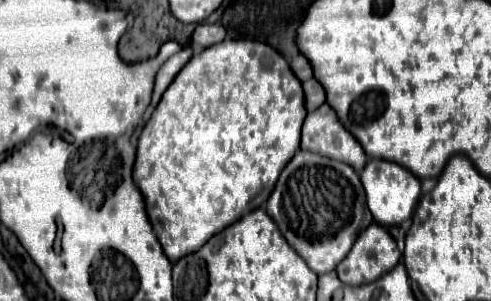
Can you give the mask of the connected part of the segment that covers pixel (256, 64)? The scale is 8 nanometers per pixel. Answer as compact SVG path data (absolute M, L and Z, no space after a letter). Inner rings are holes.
M225 39L191 57L145 123L133 169L135 183L145 197L149 221L171 261L197 251L211 235L243 217L243 213L267 203L281 171L299 149L307 111L315 111L325 99L325 87L315 75L307 81L299 81L285 57L261 41Z

